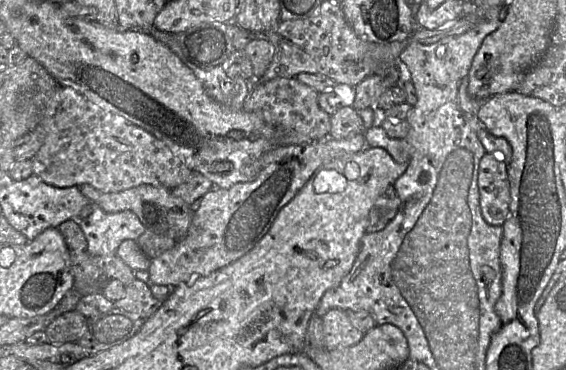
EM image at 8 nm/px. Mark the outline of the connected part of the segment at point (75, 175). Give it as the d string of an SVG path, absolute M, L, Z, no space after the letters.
M58 85L44 106L40 124L46 132L45 140L31 158L33 174L57 187L88 184L103 192L119 192L142 184L170 190L186 183L193 171L161 140L119 115L102 109L71 87Z

